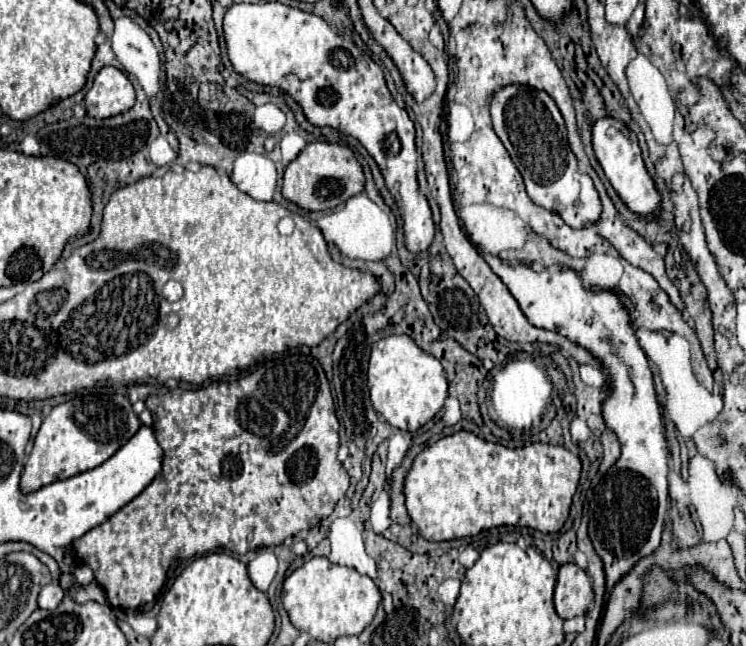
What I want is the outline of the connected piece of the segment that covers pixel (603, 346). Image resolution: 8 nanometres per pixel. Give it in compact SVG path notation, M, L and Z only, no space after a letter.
M482 250L480 256L506 284L530 324L558 332L586 348L602 362L610 380L602 414L606 426L622 444L622 456L594 488L588 524L592 544L604 562L606 594L610 596L614 584L632 572L638 560L656 552L668 516L668 444L648 358L638 344L628 310L612 290L584 288L580 274L572 268L544 268L536 272L524 262L510 266Z

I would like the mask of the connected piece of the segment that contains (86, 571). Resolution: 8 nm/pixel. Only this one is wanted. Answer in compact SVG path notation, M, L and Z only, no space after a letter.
M76 566L74 576L76 576L78 586L86 586L86 584L90 584L94 580L94 574L92 574L92 570L88 566Z

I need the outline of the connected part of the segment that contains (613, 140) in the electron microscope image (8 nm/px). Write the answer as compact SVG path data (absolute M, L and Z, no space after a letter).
M614 118L598 120L592 128L592 144L594 144L596 158L606 174L606 178L610 180L616 194L620 196L620 200L626 204L626 208L630 212L642 212L642 216L646 216L646 212L654 212L654 208L658 208L658 204L662 204L662 194L656 188L652 176L648 174L648 170L644 166L642 150L638 146L636 134L626 124L622 124L620 120L614 120Z

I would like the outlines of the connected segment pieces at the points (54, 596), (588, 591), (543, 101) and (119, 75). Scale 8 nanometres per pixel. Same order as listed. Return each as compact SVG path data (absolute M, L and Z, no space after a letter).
M52 582L48 586L42 588L42 592L38 594L38 606L44 610L54 610L64 598L64 590L60 588L58 582Z
M562 564L554 590L554 606L560 618L574 618L588 610L594 600L590 576L576 564Z
M520 84L500 88L492 98L492 122L498 138L524 178L528 196L536 204L560 214L576 228L590 226L600 218L598 192L588 174L578 174L576 158L568 148L562 114L546 92L532 92L530 86Z
M104 66L94 78L90 92L84 96L84 106L90 116L104 120L128 112L134 100L136 94L128 76L114 66Z

